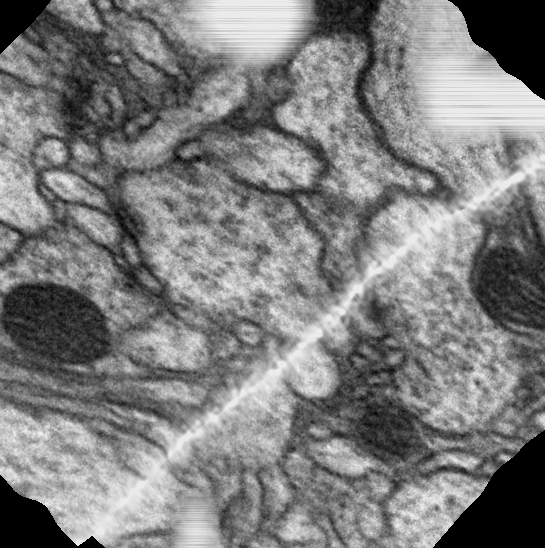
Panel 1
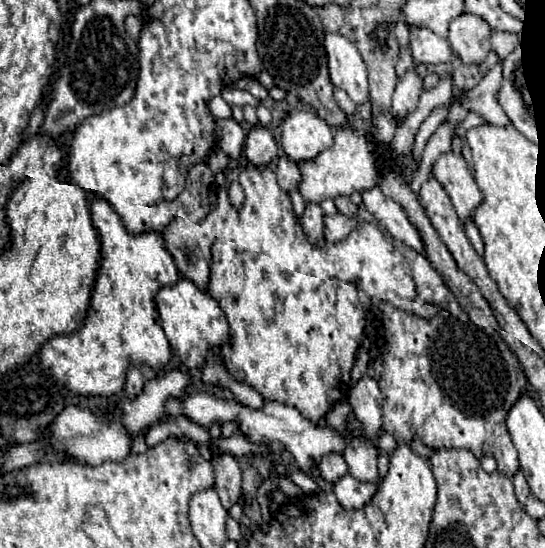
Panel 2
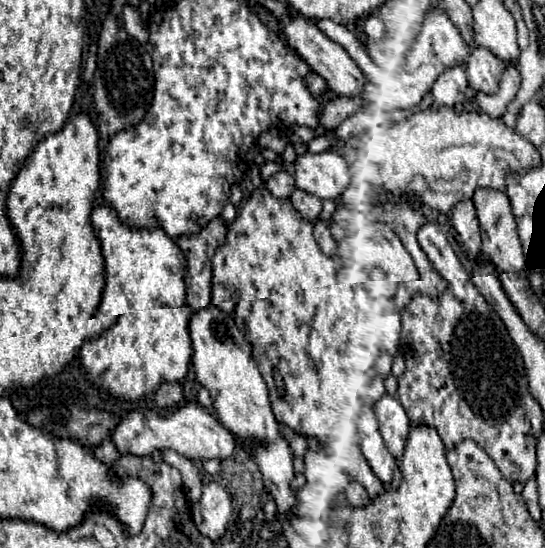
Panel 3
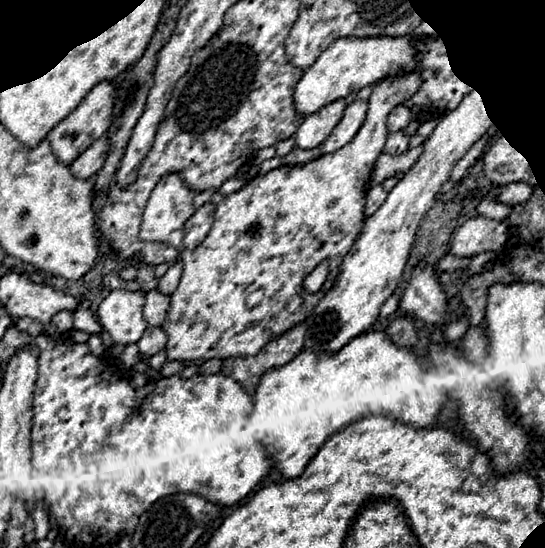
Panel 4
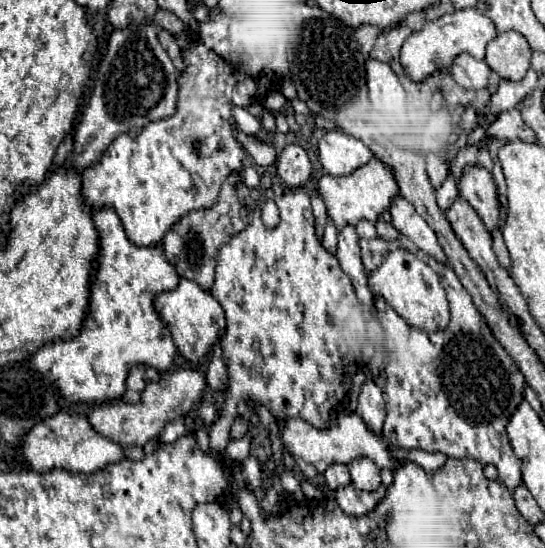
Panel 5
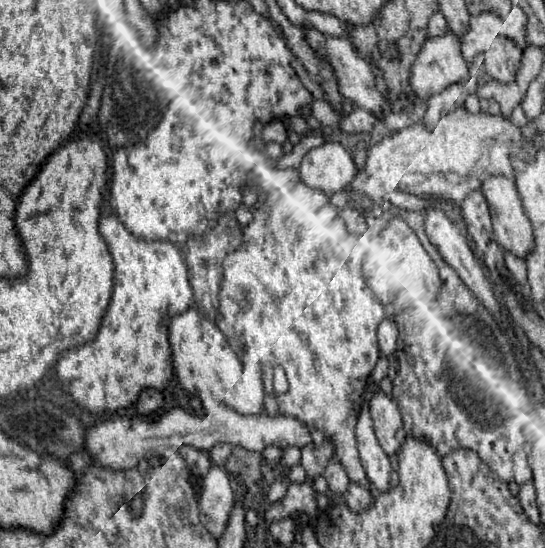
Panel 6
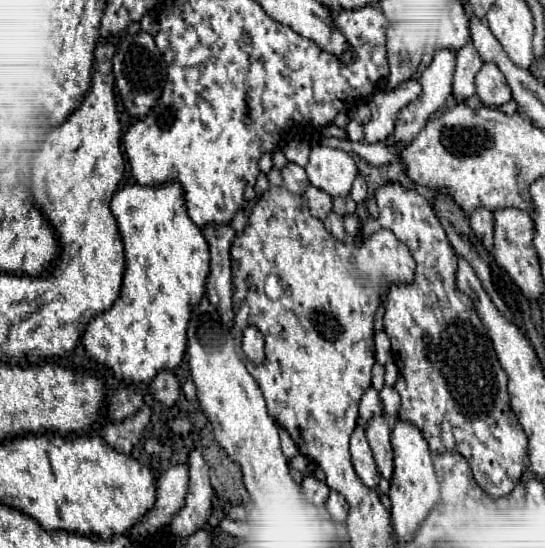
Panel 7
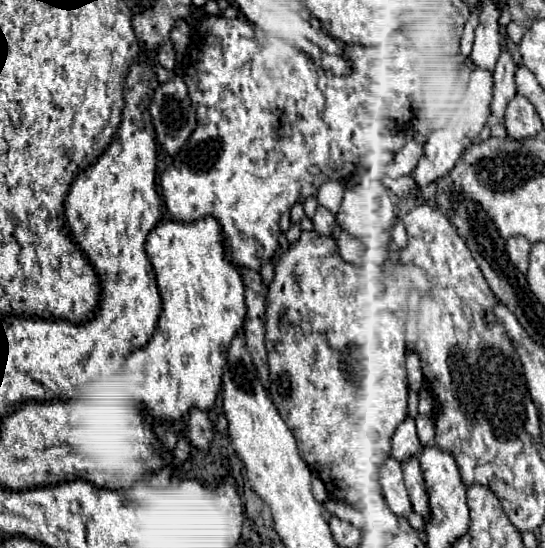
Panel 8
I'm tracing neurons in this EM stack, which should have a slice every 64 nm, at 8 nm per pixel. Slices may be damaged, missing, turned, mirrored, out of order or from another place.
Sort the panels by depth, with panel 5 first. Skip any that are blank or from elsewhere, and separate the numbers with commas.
5, 2, 1, 6, 3, 4, 7, 8

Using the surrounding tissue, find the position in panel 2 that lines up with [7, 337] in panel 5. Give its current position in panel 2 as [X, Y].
[2, 334]

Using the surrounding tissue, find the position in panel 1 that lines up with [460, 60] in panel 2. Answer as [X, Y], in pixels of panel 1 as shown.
[259, 541]

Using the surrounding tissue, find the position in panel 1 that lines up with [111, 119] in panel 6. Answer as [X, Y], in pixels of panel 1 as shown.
[511, 253]

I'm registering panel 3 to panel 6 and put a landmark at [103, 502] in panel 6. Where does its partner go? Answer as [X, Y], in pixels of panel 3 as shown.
[117, 495]

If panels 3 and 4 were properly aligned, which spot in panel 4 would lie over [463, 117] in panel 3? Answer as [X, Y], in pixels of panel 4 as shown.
[6, 225]

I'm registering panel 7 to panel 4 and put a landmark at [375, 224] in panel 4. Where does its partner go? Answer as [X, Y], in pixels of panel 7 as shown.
[266, 427]

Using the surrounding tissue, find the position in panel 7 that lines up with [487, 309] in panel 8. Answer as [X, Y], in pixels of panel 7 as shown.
[455, 279]

